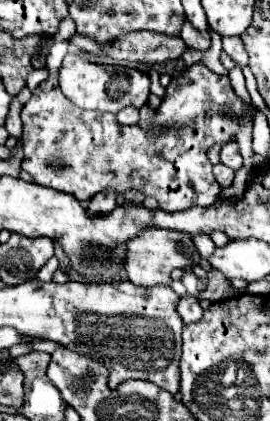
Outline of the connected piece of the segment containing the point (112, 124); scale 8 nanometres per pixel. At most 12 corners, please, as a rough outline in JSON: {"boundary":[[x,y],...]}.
{"boundary":[[67,42],[25,104],[35,184],[113,188],[165,212],[215,204],[207,150],[241,128],[229,78],[195,64],[151,126],[71,106]]}

